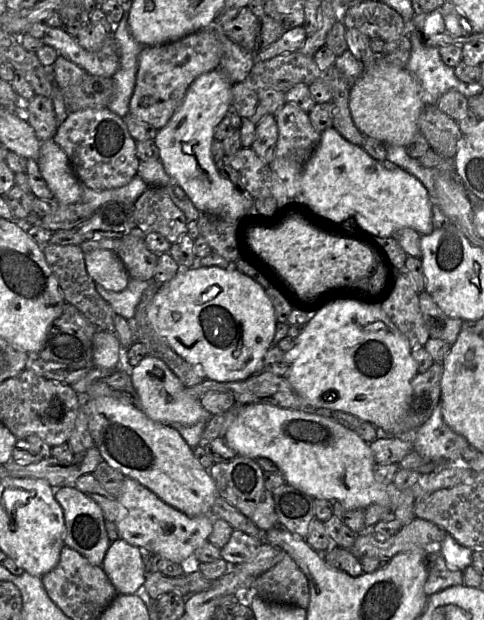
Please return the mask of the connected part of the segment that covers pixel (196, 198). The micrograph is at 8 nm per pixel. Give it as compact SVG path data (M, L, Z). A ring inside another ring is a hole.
M217 69L200 75L189 86L180 106L168 123L158 130L154 139L165 171L172 180L181 186L195 208L202 214L217 216L226 222L234 222L238 216L254 207L253 198L240 192L229 180L219 175L211 154L211 145L214 141L216 127L226 116L228 107L232 103L233 85Z

